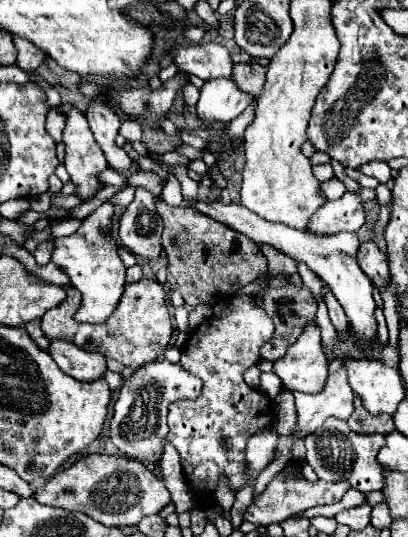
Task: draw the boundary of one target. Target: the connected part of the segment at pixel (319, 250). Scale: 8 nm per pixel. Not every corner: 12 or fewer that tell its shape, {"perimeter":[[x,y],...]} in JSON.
{"perimeter":[[241,204],[193,208],[307,264],[343,306],[363,352],[377,342],[371,280],[355,232],[267,222]]}

